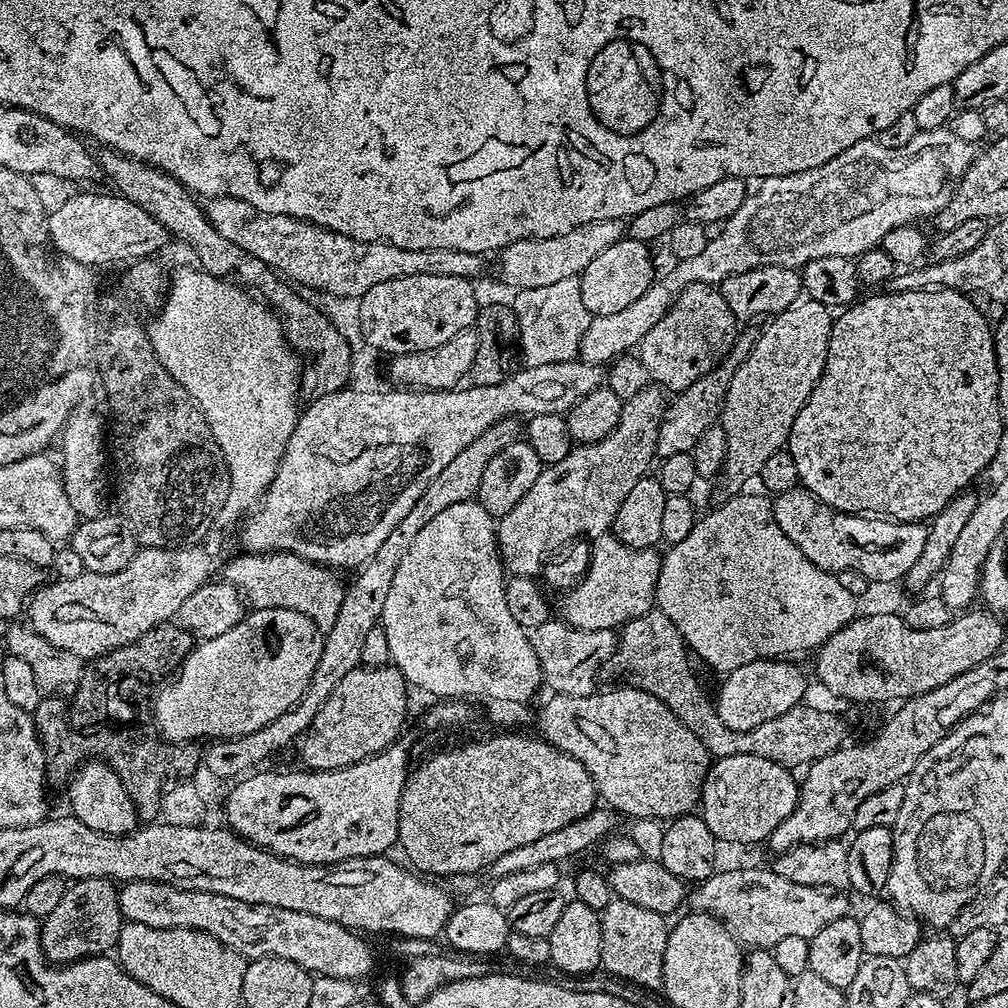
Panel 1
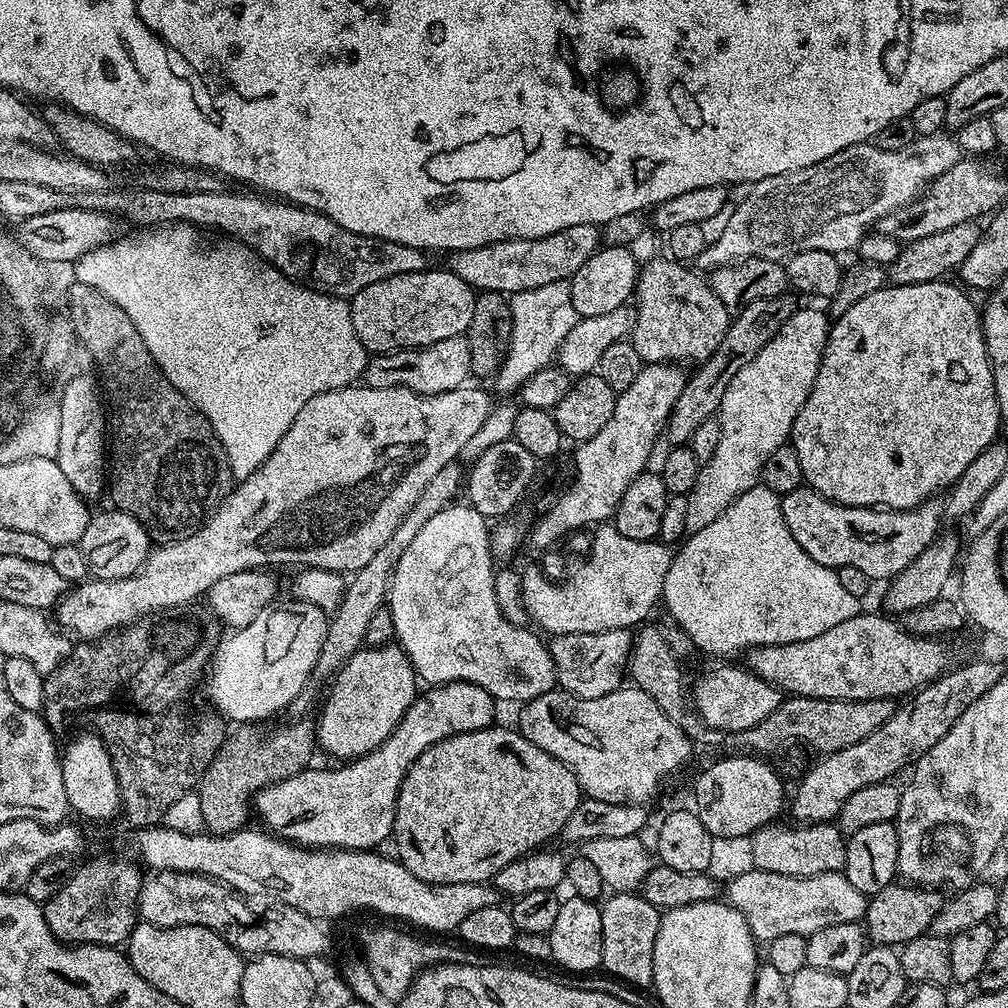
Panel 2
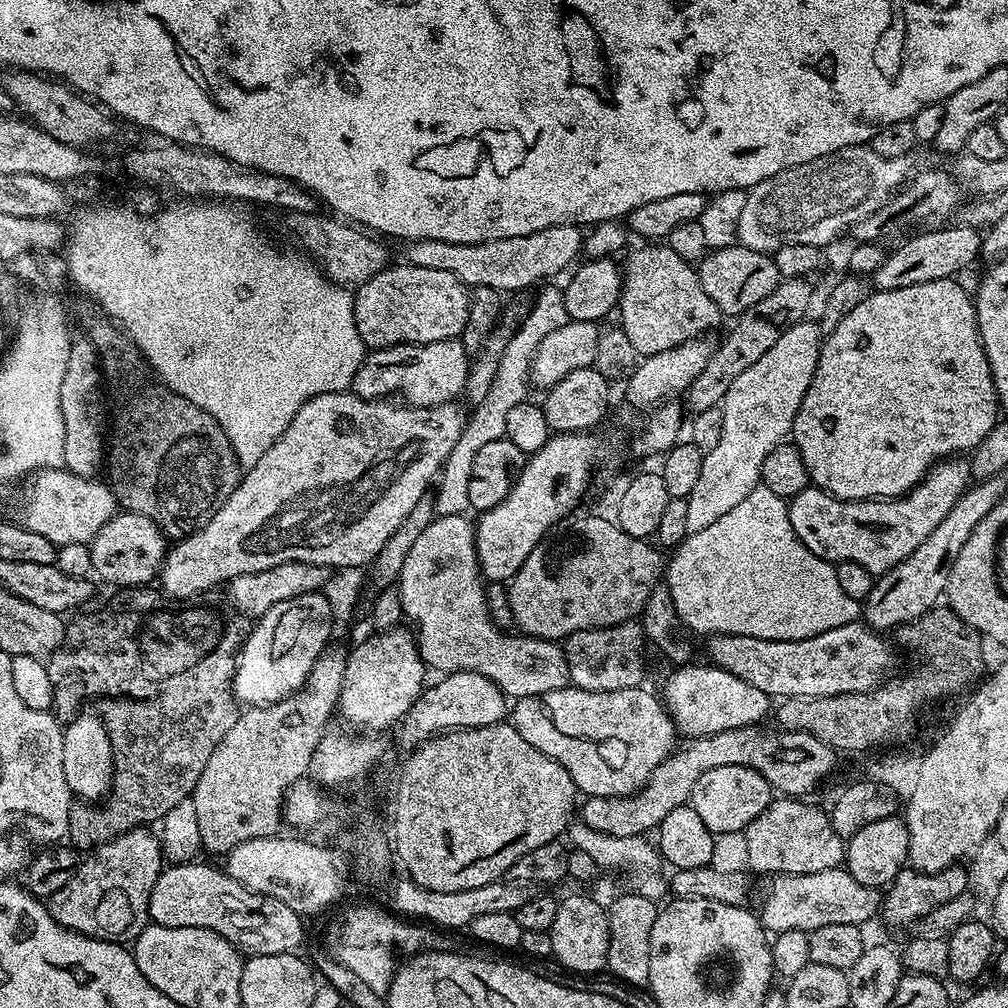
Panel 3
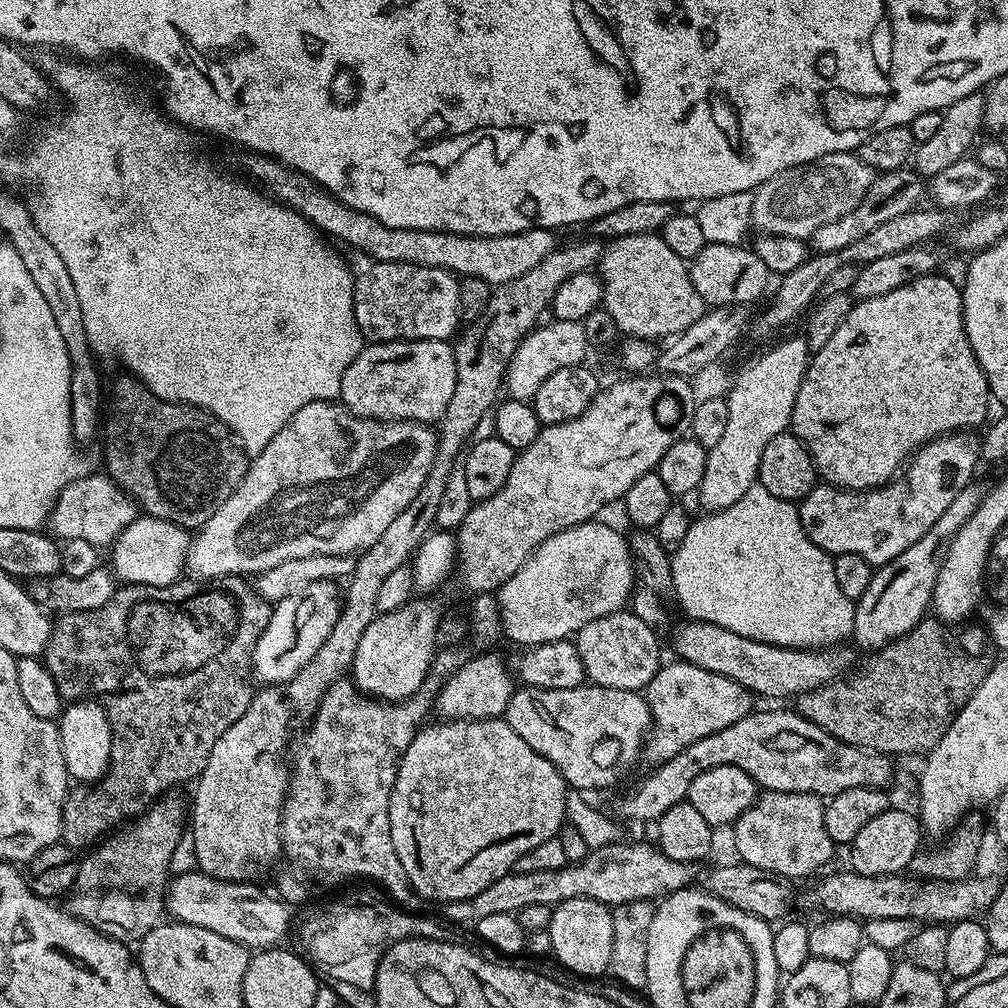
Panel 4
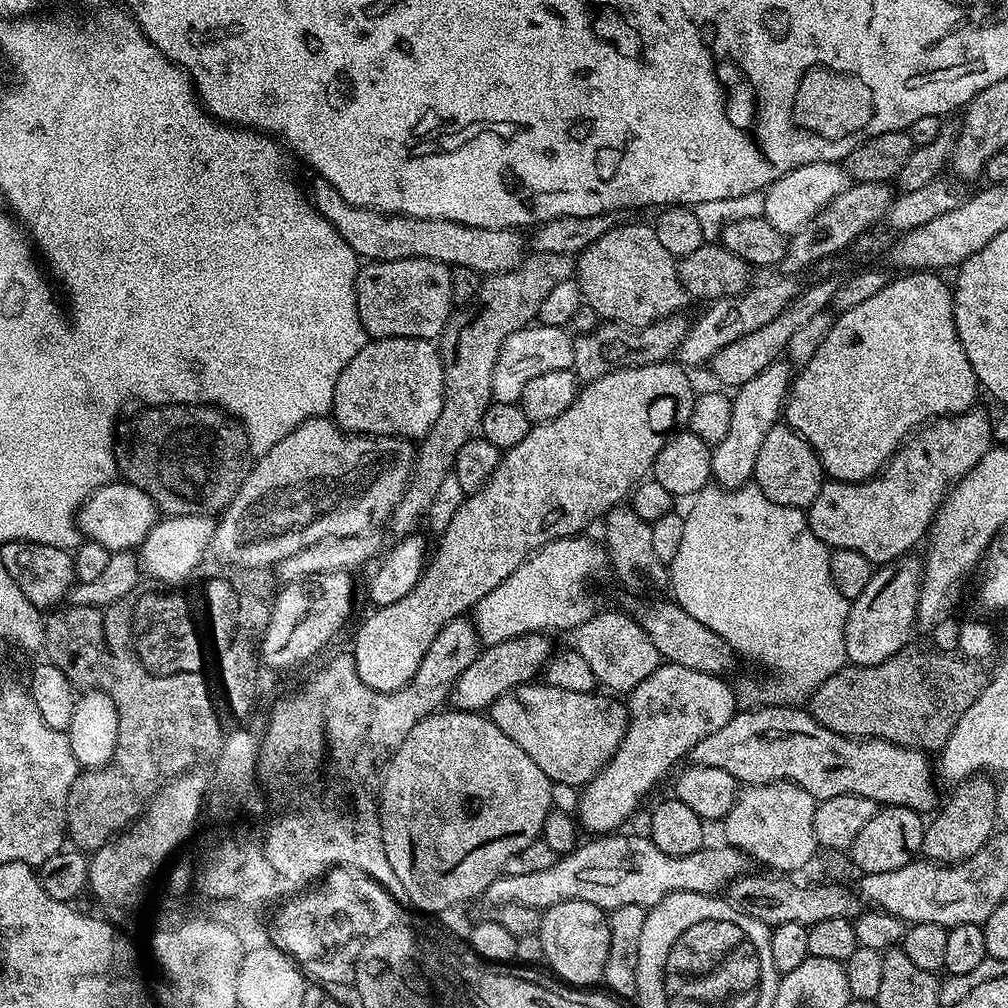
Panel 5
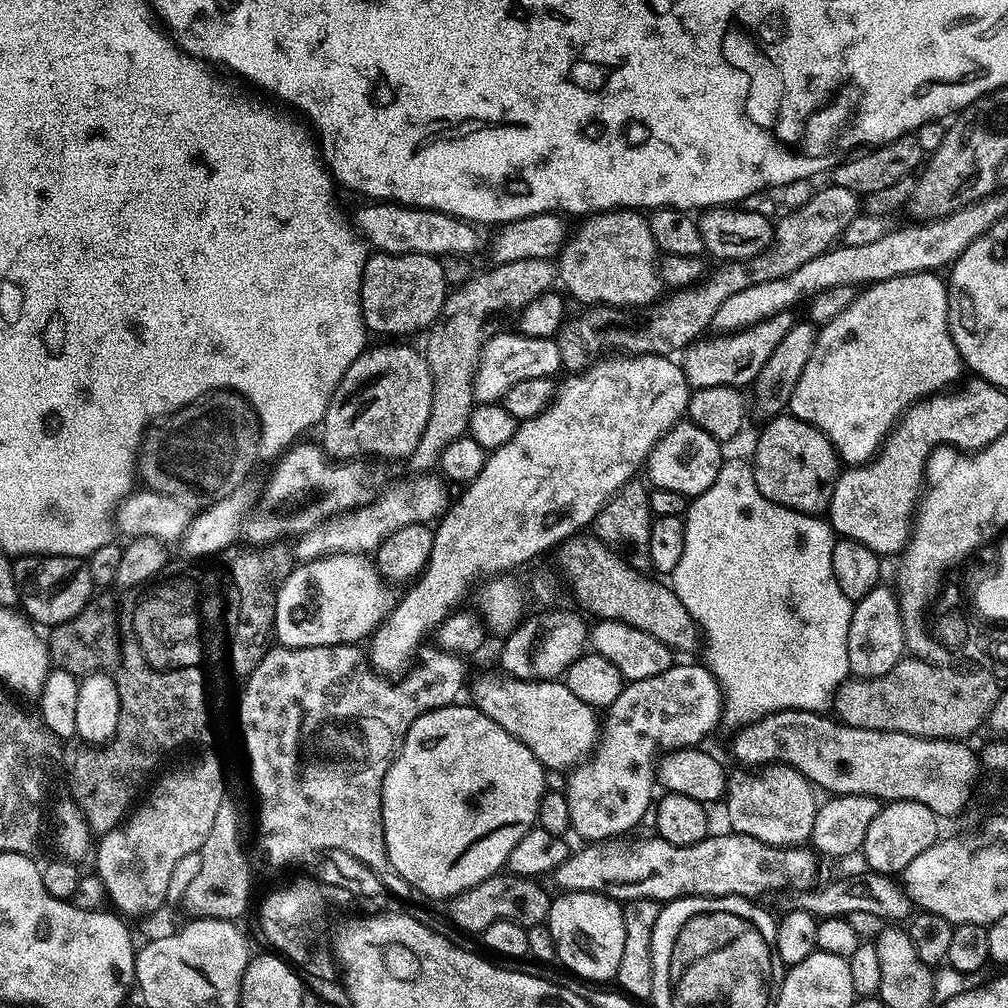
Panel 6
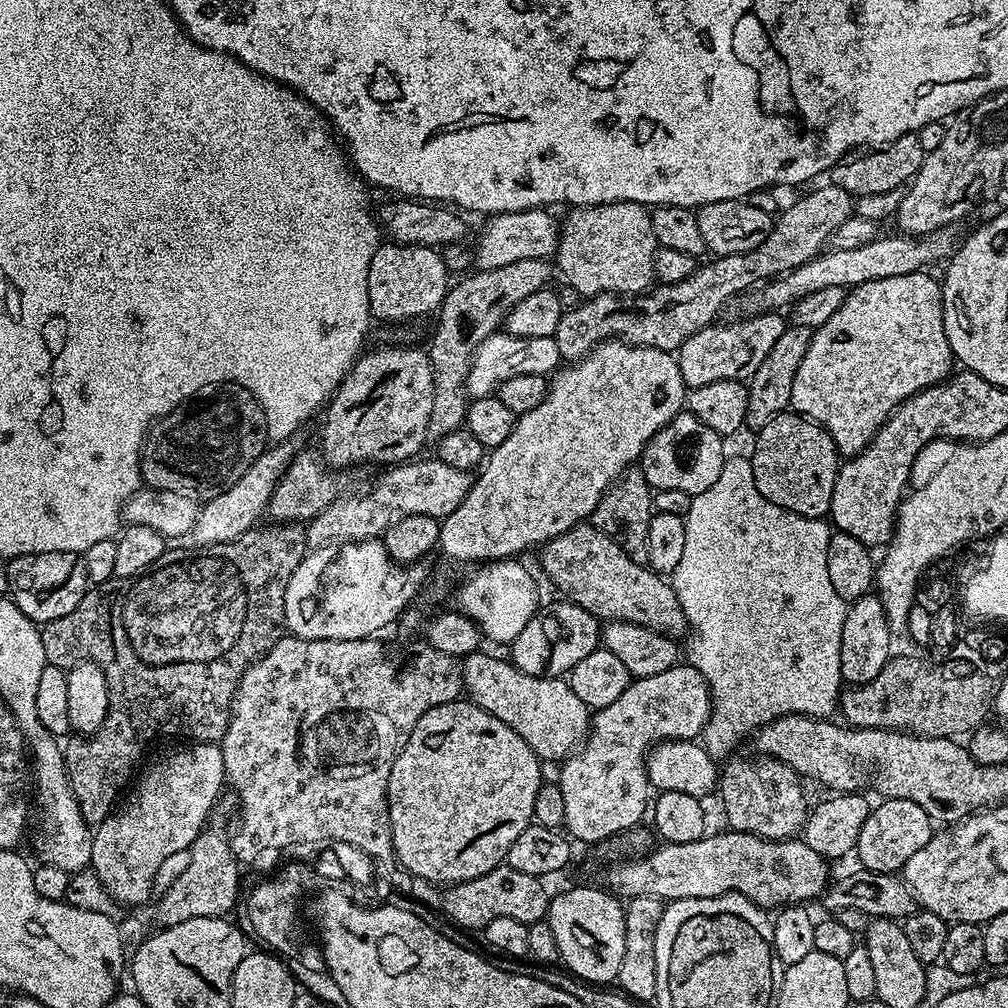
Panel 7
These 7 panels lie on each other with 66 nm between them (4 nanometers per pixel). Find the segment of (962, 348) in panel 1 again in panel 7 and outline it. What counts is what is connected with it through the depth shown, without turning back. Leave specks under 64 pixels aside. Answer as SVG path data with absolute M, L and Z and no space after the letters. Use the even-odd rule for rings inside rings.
M921 270L902 274L894 278L878 278L865 284L858 285L845 295L842 306L830 322L826 322L821 328L815 329L812 333L812 341L806 350L806 356L802 358L802 366L798 366L798 374L794 374L794 390L792 391L791 411L807 416L816 424L821 424L830 434L830 438L836 443L836 450L841 457L851 458L859 454L867 444L874 438L874 434L888 421L889 416L906 398L918 394L923 388L931 384L939 384L941 380L947 380L954 368L954 357L950 350L950 342L946 338L944 329L944 297L941 285L932 276L927 276L927 271Z

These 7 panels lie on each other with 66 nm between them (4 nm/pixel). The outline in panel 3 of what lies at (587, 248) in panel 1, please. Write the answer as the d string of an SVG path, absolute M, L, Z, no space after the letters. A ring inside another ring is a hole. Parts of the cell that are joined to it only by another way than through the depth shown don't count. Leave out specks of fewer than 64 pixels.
M559 224L518 238L477 244L413 240L405 247L408 249L403 259L414 266L426 266L426 270L446 270L446 274L454 274L454 278L458 278L469 289L490 286L501 294L507 294L518 292L538 280L551 281L551 276L558 275L563 268L571 269L577 263L576 255L581 255L583 247L584 232L577 225Z

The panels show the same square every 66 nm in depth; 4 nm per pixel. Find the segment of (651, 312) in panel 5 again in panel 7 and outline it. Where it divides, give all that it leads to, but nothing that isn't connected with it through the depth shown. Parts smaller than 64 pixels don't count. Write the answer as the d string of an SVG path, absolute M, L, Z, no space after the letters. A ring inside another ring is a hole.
M614 202L613 204L590 204L590 205L587 205L587 206L576 206L576 207L573 207L571 209L571 211L569 212L572 212L569 214L568 217L565 218L565 220L562 220L562 223L559 225L559 240L557 241L556 243L556 255L554 257L554 264L555 264L555 267L558 269L558 272L559 272L559 268L560 267L560 272L562 275L564 275L564 280L566 283L569 284L570 287L573 288L574 291L577 292L577 297L580 297L580 298L587 298L589 296L602 296L602 295L605 295L605 294L615 294L615 295L618 295L618 296L623 296L625 298L632 298L632 297L635 297L637 294L639 293L642 293L642 292L647 292L649 288L653 287L653 284L654 284L654 258L656 257L656 250L657 250L657 242L656 242L656 239L654 238L654 230L652 229L652 218L651 218L651 215L650 215L650 212L649 212L649 209L647 207L645 207L645 205L643 204L635 204L634 202Z

